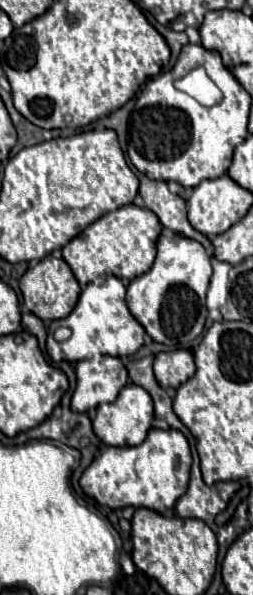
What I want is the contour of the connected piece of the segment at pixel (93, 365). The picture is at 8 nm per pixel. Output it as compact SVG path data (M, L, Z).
M116 356L100 360L80 360L76 364L76 392L72 396L74 412L88 412L100 404L114 402L118 392L128 382L128 370Z

